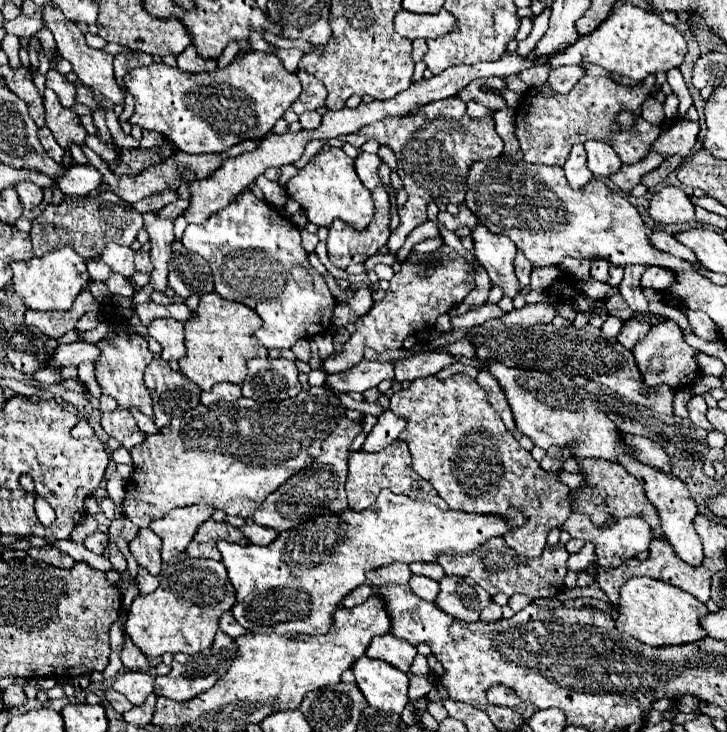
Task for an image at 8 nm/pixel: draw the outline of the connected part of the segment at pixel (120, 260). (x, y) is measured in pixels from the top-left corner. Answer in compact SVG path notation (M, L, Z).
M107 244L107 248L101 254L101 260L113 270L123 274L125 278L131 278L135 274L135 264L133 264L135 252L129 246L119 246L119 244Z

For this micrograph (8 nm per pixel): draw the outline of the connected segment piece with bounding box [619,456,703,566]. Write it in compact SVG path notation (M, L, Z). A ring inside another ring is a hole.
M619 456L619 464L629 472L633 474L645 488L647 492L647 498L655 504L655 508L659 510L659 518L661 518L661 524L663 524L663 530L665 530L665 536L669 540L669 544L673 546L675 554L687 562L689 566L699 566L703 562L703 544L701 544L701 538L699 534L695 532L693 528L693 518L697 514L697 504L695 500L691 498L687 486L675 478L675 476L667 476L655 468L649 468L647 464L631 458L631 456Z

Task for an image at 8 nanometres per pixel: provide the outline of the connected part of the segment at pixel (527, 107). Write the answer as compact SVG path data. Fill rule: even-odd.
M649 75L638 86L623 86L609 78L583 76L577 86L567 92L555 92L547 82L529 88L515 114L515 138L521 146L523 160L531 164L563 166L569 158L573 144L585 144L587 140L603 140L616 151L622 162L635 164L647 156L653 140L661 132L661 126L645 122L641 118L641 104L649 97L655 83L655 75ZM619 112L635 112L637 126L615 130Z

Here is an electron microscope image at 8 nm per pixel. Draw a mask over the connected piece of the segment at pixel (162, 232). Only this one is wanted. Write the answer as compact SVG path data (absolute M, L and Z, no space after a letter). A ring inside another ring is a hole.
M145 212L143 220L151 238L151 262L155 266L151 274L151 286L157 292L163 292L167 288L167 262L171 258L171 242L175 238L173 220L159 218L155 212Z

